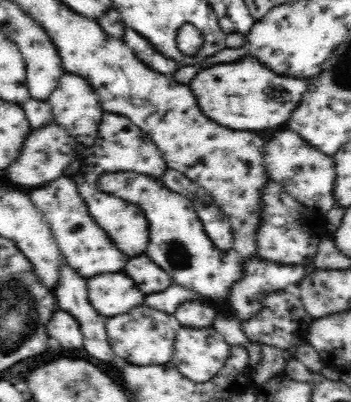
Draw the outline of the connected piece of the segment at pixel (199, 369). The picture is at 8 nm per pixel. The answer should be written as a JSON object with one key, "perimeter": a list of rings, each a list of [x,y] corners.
{"perimeter":[[[182,326],[176,336],[172,363],[188,379],[204,383],[224,367],[230,348],[213,326],[200,329]]]}

